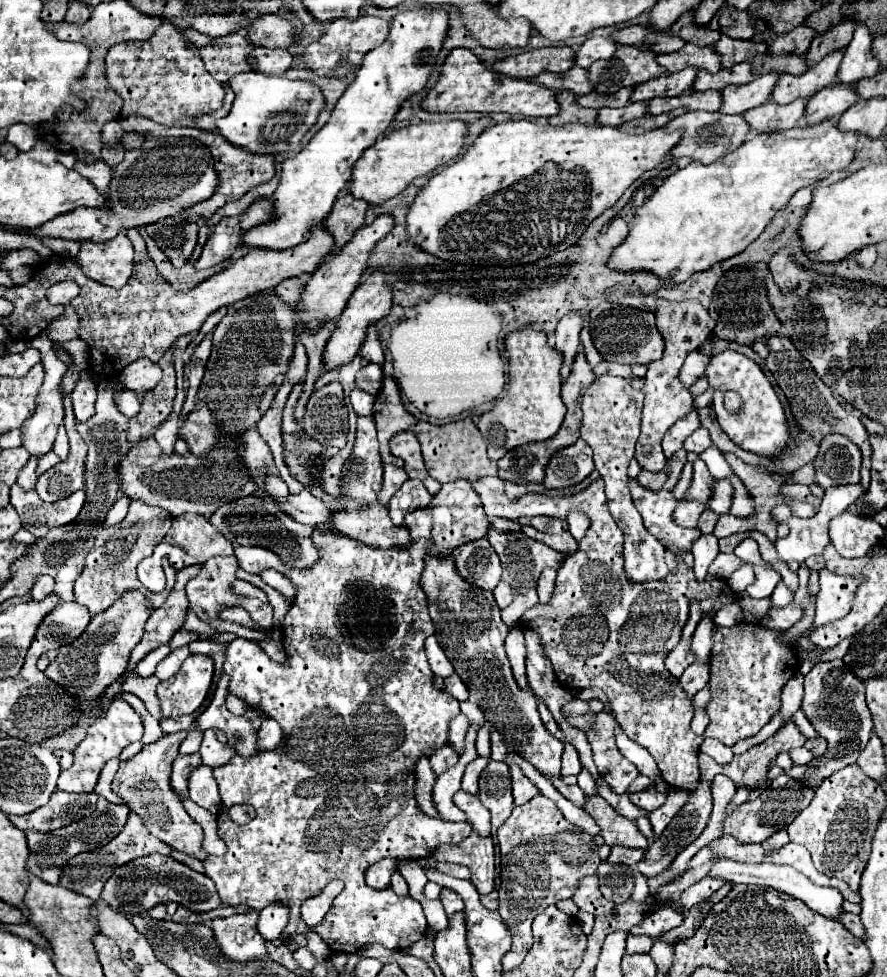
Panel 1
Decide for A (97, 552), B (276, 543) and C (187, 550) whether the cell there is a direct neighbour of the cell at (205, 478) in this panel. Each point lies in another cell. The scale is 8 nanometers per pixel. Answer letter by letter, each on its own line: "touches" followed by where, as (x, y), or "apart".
A: touches (154, 505)
B: touches (230, 502)
C: touches (192, 513)

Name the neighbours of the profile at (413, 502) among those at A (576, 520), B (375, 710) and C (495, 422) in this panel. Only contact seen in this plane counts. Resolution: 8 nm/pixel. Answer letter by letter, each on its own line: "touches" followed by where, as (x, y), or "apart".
A: apart
B: touches (417, 509)
C: apart

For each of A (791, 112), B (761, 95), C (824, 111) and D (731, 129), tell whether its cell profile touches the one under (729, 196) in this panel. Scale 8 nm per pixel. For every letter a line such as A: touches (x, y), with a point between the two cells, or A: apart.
A: touches (777, 130)
B: apart
C: touches (820, 121)
D: touches (721, 156)

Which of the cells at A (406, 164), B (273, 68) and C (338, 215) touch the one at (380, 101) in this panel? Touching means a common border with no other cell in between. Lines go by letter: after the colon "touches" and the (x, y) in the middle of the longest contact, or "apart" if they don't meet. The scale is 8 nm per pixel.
A: touches (362, 154)
B: apart
C: touches (334, 203)

